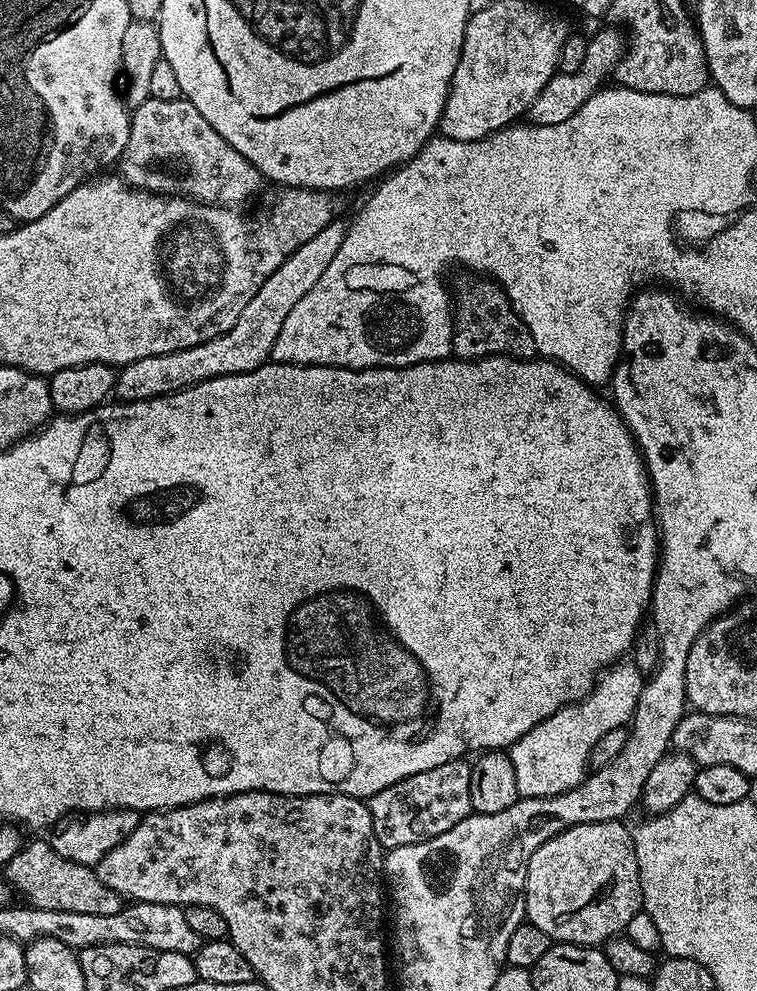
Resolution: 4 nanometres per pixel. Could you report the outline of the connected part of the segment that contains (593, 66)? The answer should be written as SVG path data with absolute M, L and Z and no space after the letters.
M607 27L602 29L596 37L593 35L589 39L586 46L586 58L578 71L574 74L557 71L556 75L550 78L550 82L546 82L542 94L538 94L538 98L534 98L534 102L528 107L526 116L531 123L538 126L555 126L558 122L566 122L566 118L582 110L586 98L590 98L605 87L606 81L613 75L619 60L624 56L626 47L625 33L615 27Z

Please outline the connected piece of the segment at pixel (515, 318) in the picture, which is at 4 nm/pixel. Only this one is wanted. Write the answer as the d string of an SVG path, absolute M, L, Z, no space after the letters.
M488 278L464 288L454 300L452 326L452 356L461 360L480 360L483 356L507 354L528 358L536 352L536 343L530 330L512 306L507 292Z

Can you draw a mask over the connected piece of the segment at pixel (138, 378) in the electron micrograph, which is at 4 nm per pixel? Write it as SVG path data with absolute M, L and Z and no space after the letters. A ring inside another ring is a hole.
M333 218L325 228L318 230L318 234L314 234L314 238L297 246L286 258L286 262L282 262L282 266L278 266L278 270L274 270L274 274L270 274L266 282L262 282L258 294L254 294L254 298L246 302L246 310L238 314L238 322L234 322L234 326L230 326L226 334L210 338L186 350L154 354L135 360L133 364L123 365L118 372L119 387L129 388L133 397L151 398L181 392L184 388L192 388L210 378L246 374L269 363L274 342L278 342L278 333L282 330L282 322L286 322L298 298L302 298L306 290L313 288L314 282L322 278L326 266L334 262L334 254L338 254L338 246L342 246L347 233L348 224L340 221L340 218Z

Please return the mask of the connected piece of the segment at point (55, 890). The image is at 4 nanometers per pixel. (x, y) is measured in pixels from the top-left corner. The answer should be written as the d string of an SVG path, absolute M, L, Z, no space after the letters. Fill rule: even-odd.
M47 839L32 840L25 843L10 858L10 862L3 865L2 876L7 880L9 888L17 897L21 896L23 903L29 908L45 908L46 910L70 910L70 914L118 914L122 907L122 898L110 886L102 883L102 878L96 876L92 868L87 868L76 862L70 862L62 858L52 849L51 843Z

